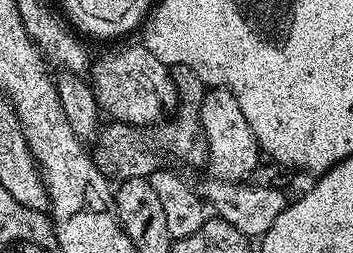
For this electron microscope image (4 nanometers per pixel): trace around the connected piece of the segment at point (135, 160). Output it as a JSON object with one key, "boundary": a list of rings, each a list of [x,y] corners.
{"boundary":[[[177,66],[171,70],[171,78],[175,82],[175,90],[179,93],[179,105],[177,113],[170,120],[164,121],[162,124],[156,124],[150,128],[136,128],[128,126],[122,122],[112,121],[111,126],[104,125],[97,135],[97,143],[99,147],[93,150],[93,157],[99,170],[112,179],[122,180],[124,178],[150,178],[154,170],[164,169],[165,162],[159,154],[168,154],[171,158],[180,158],[187,166],[207,166],[209,160],[209,140],[205,140],[205,128],[201,124],[201,116],[199,109],[203,103],[205,93],[205,83],[201,80],[201,76],[193,68],[185,68]]]}

